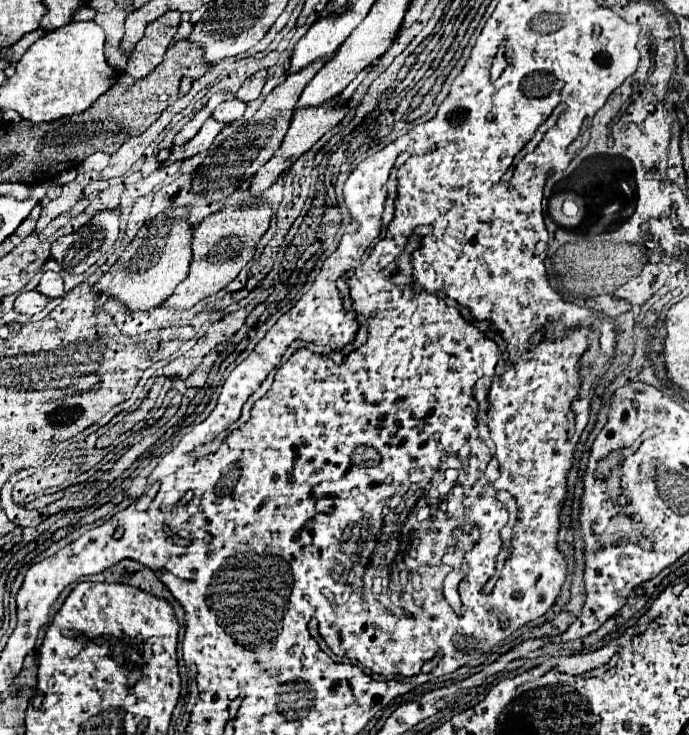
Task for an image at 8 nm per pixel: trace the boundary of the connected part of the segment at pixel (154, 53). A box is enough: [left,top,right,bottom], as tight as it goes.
[126,12,180,78]

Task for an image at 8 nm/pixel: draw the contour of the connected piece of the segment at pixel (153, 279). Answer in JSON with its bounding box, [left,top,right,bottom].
[94,206,196,312]

